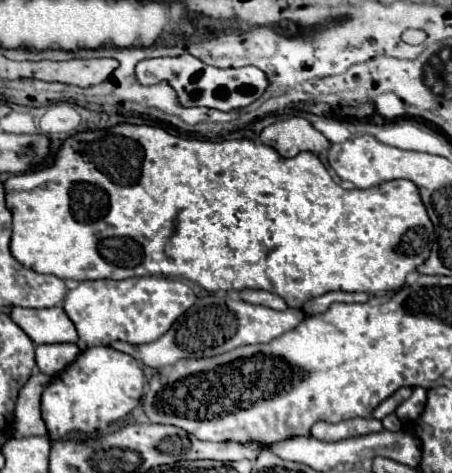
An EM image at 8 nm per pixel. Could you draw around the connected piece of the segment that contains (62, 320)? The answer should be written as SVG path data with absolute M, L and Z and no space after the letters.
M60 306L54 308L14 308L12 320L30 336L34 344L76 342L78 334L72 320Z

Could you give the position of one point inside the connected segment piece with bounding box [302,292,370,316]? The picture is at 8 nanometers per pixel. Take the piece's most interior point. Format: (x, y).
(318, 305)

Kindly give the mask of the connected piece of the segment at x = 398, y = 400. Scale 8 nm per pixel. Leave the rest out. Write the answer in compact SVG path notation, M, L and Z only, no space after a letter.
M400 388L398 392L394 392L390 398L386 398L376 410L374 410L374 414L372 414L372 418L378 418L378 420L382 420L382 418L386 418L388 414L392 414L408 396L412 394L412 388Z

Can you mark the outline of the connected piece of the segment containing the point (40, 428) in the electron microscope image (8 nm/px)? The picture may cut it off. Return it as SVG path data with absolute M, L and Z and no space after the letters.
M32 374L24 388L20 390L18 402L16 402L16 418L14 418L13 436L22 438L26 436L45 436L48 438L48 431L42 412L40 412L40 402L42 402L42 392L46 390L46 384L50 384L48 374Z

